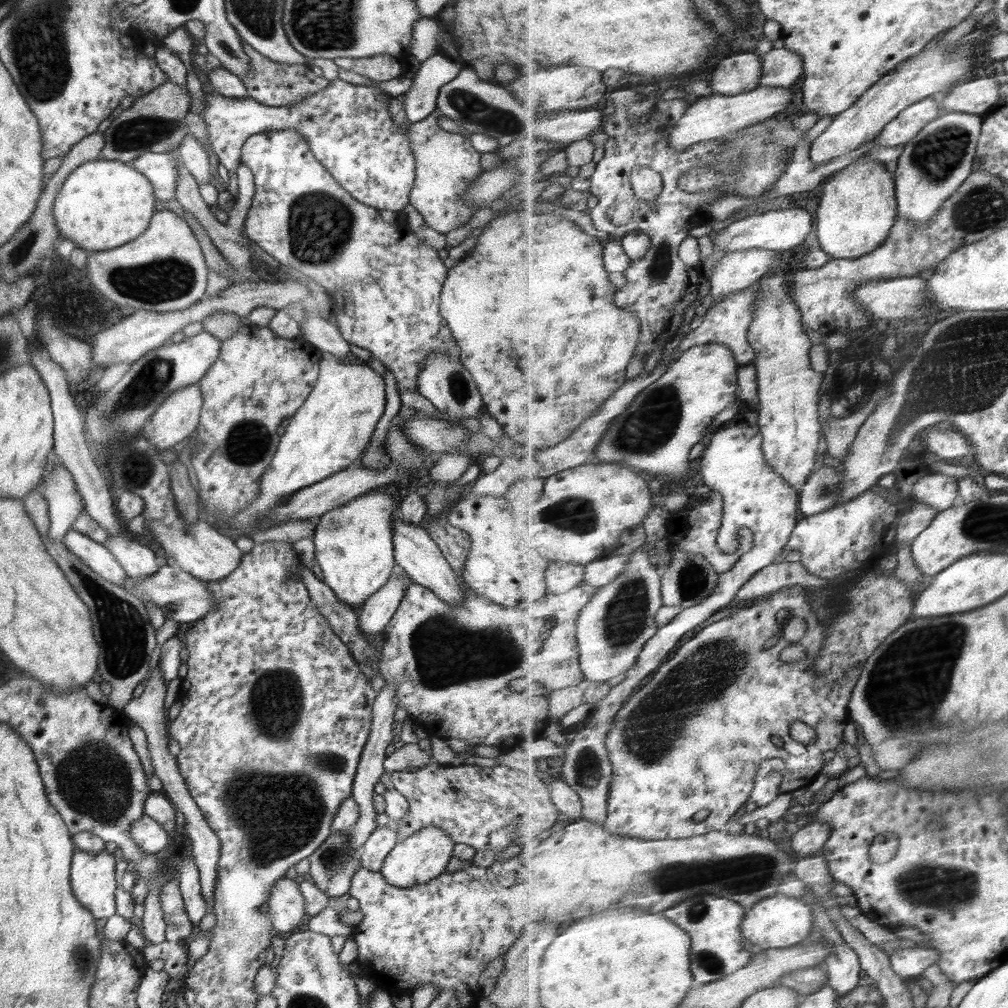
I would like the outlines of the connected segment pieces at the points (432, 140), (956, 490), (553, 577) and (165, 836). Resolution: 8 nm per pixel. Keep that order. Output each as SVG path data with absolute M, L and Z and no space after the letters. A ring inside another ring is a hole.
M436 108L426 118L420 120L420 122L409 123L406 128L406 135L410 139L411 150L416 159L415 166L415 181L410 193L409 203L416 208L416 212L424 218L425 225L440 234L447 234L450 230L454 230L468 222L470 217L476 210L488 204L482 203L482 206L470 203L466 201L466 188L470 188L474 184L474 180L483 172L480 167L480 156L478 152L470 144L470 138L466 138L464 134L458 132L456 134L446 132L438 124L438 116L441 112Z
M936 470L916 485L917 501L934 506L940 511L954 508L960 495L959 479L938 473Z
M554 561L546 574L546 582L550 592L564 594L585 584L586 572L587 565Z
M146 813L133 822L130 833L136 845L148 854L161 852L171 841L171 836L164 827Z

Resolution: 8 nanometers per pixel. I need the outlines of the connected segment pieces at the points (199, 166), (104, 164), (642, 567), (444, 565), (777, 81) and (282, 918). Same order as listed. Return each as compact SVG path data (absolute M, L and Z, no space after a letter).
M188 134L184 140L180 142L180 146L176 151L177 157L182 160L182 164L186 166L186 170L194 176L194 180L198 184L208 184L216 182L210 174L210 160L208 154L201 148L202 144Z
M96 160L85 162L71 171L53 202L53 215L61 238L69 238L76 246L86 250L108 250L138 238L151 222L156 210L154 187L144 174L125 162Z
M667 538L636 550L632 553L632 562L612 584L600 587L600 592L592 598L582 610L578 620L577 638L581 648L580 660L585 680L590 682L608 682L620 674L628 674L637 664L645 646L658 635L658 612L665 605L663 578L658 566L652 564L647 549L669 551Z
M395 513L392 518L392 534L396 567L406 572L414 583L432 590L448 606L460 606L462 598L464 598L464 587L458 581L456 571L449 565L443 552L425 529L421 525L410 526L410 524L402 522L402 518Z
M774 47L762 58L765 61L765 73L762 76L764 86L791 87L806 74L804 57L788 47Z
M285 877L272 886L270 907L271 922L276 933L294 930L307 914L299 885Z

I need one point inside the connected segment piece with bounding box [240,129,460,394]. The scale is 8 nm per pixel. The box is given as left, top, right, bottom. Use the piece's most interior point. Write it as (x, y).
(385, 291)

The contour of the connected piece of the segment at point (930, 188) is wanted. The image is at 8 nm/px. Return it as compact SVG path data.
M949 112L931 122L913 141L906 145L898 163L897 196L900 214L898 219L912 220L914 224L930 224L941 213L942 207L962 188L962 185L974 174L977 150L981 142L985 116L970 112Z

